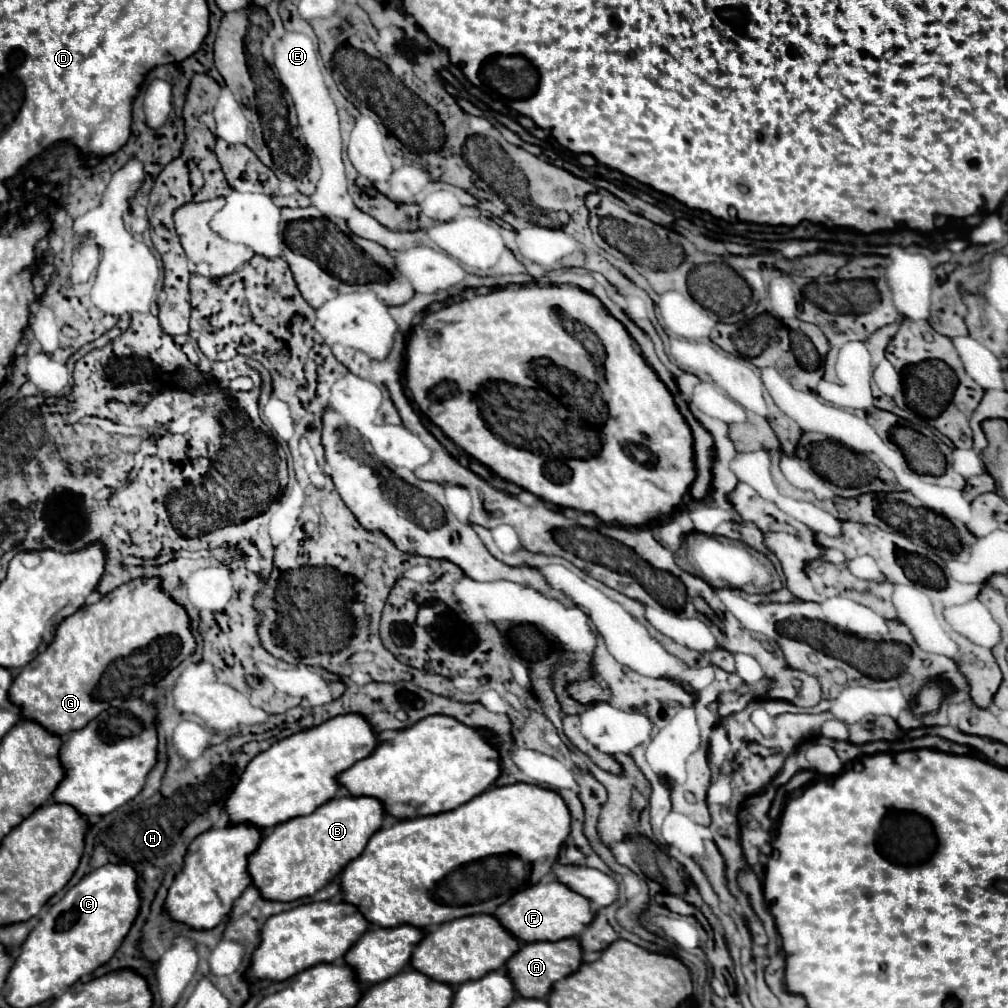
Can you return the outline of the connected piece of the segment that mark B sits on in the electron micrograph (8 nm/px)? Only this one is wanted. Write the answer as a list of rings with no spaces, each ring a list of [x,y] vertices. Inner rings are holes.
[[[337,796],[313,814],[287,820],[273,830],[267,830],[257,852],[249,856],[249,874],[253,884],[267,900],[291,902],[313,896],[325,888],[339,872],[367,846],[367,840],[381,828],[385,818],[383,802],[371,796]]]

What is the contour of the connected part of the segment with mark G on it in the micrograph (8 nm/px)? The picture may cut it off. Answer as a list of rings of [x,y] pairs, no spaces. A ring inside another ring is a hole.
[[[135,578],[105,594],[99,602],[83,606],[73,616],[67,616],[59,624],[49,648],[19,670],[9,690],[9,698],[13,704],[21,706],[25,718],[39,722],[57,736],[65,736],[71,730],[83,728],[103,710],[119,706],[127,698],[141,696],[147,684],[163,680],[173,668],[189,658],[195,648],[197,642],[191,632],[191,616],[161,588],[161,578]]]

